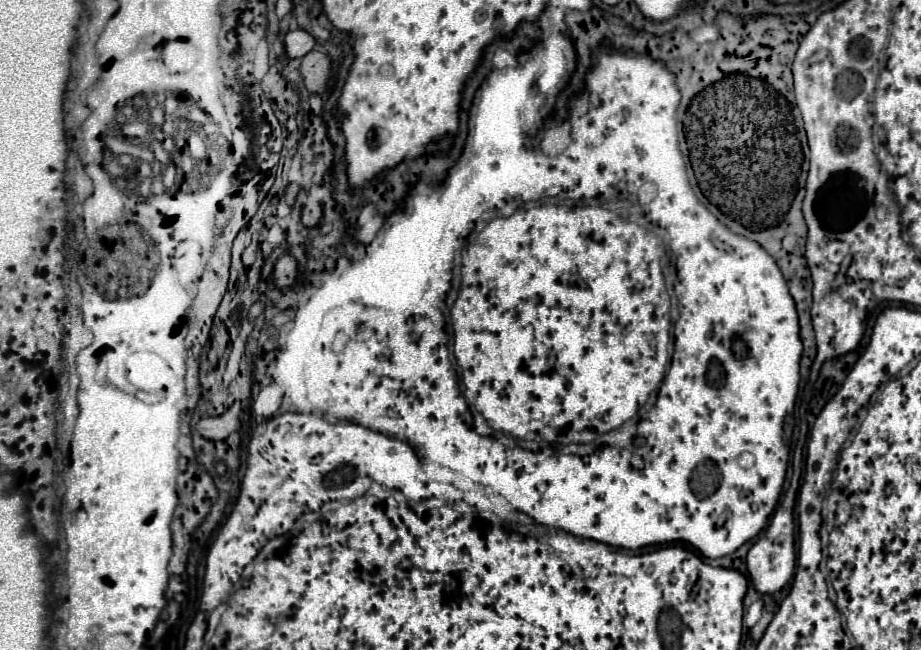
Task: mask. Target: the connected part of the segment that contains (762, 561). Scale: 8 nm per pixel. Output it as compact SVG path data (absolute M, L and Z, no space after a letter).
M790 485L788 491L784 493L776 513L770 519L770 525L766 527L766 531L762 533L762 537L758 537L758 541L752 545L752 549L748 551L748 573L750 573L750 583L756 587L758 593L776 593L780 591L790 577L794 575L794 567L796 567L796 551L794 551L794 515L792 515L792 507L794 507L794 497L796 497L796 485Z

